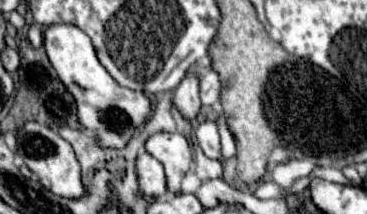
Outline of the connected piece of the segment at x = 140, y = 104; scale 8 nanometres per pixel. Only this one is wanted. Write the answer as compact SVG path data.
M48 25L44 31L44 47L60 81L76 99L78 121L86 129L96 131L98 143L102 147L124 147L128 139L140 131L140 125L144 125L146 117L150 115L148 97L140 91L118 85L100 65L90 37L86 37L86 33L82 33L82 29L76 25Z

